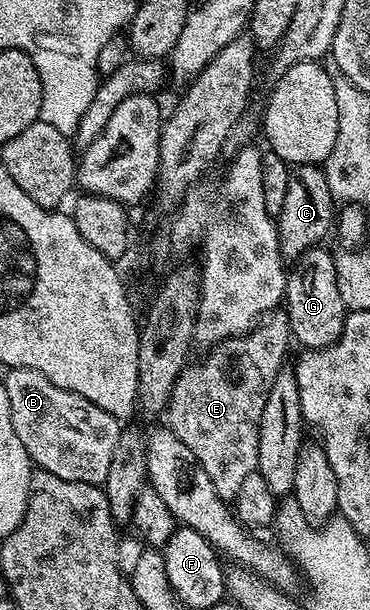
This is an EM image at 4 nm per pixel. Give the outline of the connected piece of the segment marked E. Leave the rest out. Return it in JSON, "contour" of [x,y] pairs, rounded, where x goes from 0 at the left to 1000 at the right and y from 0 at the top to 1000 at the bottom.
{"contour":[[[735,513],[719,526],[681,538],[665,549],[641,549],[586,567],[584,575],[554,595],[511,593],[505,602],[470,625],[468,644],[449,672],[449,698],[470,708],[481,723],[524,743],[535,762],[557,769],[568,789],[578,789],[578,802],[589,802],[589,815],[608,821],[635,821],[643,802],[676,782],[676,775],[695,772],[700,762],[700,692],[708,674],[719,666],[719,654],[730,651],[741,621],[773,598],[768,580],[778,575],[784,544],[776,515]]]}

